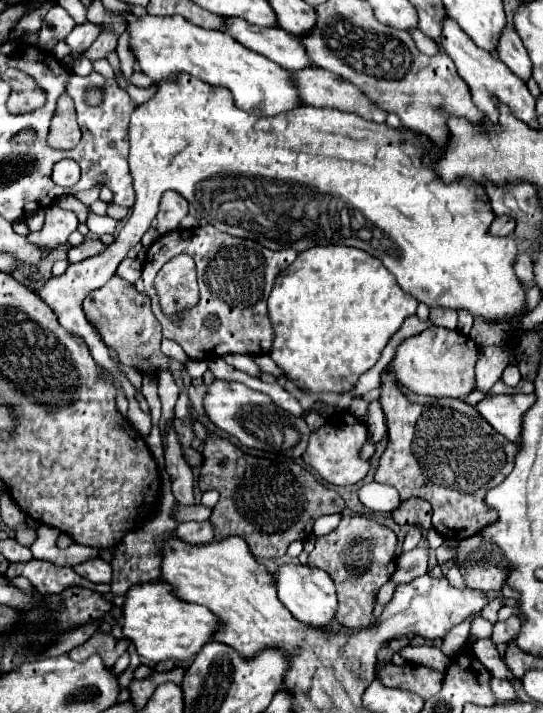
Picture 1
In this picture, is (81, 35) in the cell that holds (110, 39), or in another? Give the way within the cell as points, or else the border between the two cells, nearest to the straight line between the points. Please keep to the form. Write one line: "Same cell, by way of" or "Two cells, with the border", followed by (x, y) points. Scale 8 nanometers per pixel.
Two cells, with the border (83, 54), (94, 43), (94, 40), (98, 38), (98, 36), (101, 34), (101, 31)

